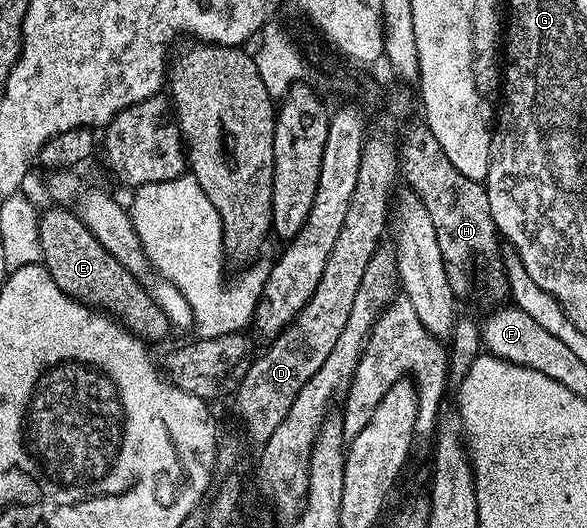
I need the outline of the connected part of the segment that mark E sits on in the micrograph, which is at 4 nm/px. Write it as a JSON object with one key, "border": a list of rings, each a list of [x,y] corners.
{"border":[[[57,203],[51,207],[53,209],[46,211],[44,209],[39,214],[37,223],[38,239],[41,240],[42,247],[41,262],[44,268],[47,269],[50,279],[54,279],[54,283],[58,283],[58,287],[66,296],[73,297],[76,301],[83,301],[84,304],[93,306],[115,317],[124,328],[129,329],[141,341],[153,343],[152,341],[162,340],[168,331],[170,332],[169,321],[162,308],[158,307],[158,303],[144,289],[142,283],[94,237],[76,211]]]}

